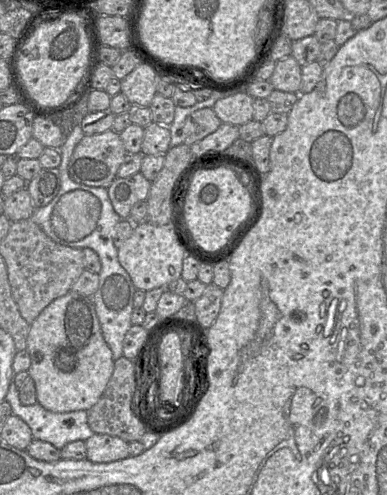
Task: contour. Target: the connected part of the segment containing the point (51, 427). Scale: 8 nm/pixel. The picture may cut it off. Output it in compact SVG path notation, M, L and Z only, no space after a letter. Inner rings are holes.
M13 381L5 400L11 405L12 414L23 419L31 428L34 439L47 441L59 450L70 442L86 441L94 434L88 424L87 410L57 413L46 410L39 403L23 405Z

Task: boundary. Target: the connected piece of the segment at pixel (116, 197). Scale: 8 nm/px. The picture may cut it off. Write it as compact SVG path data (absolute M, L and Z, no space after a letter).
M139 171L128 177L116 177L107 187L112 206L121 219L129 219L131 207L141 200L146 200L151 187Z

